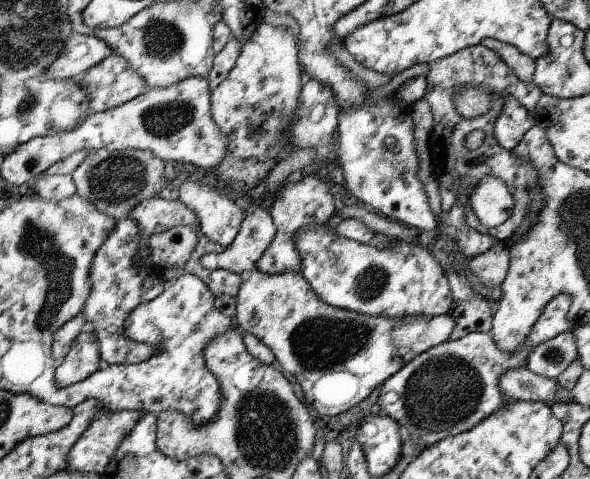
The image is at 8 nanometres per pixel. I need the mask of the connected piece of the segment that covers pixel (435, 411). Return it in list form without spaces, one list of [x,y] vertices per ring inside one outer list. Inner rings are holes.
[[[566,293],[550,301],[527,342],[516,353],[502,352],[492,334],[481,332],[448,339],[425,350],[382,384],[379,412],[398,420],[406,442],[418,443],[423,450],[443,438],[469,431],[486,417],[497,413],[502,405],[512,401],[501,393],[499,382],[508,369],[525,366],[529,354],[539,344],[573,329],[568,319],[570,305],[571,296]]]

